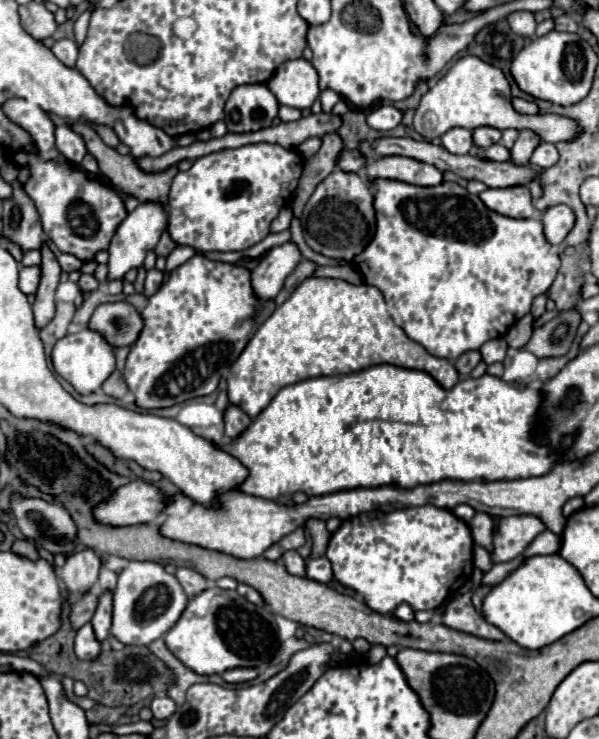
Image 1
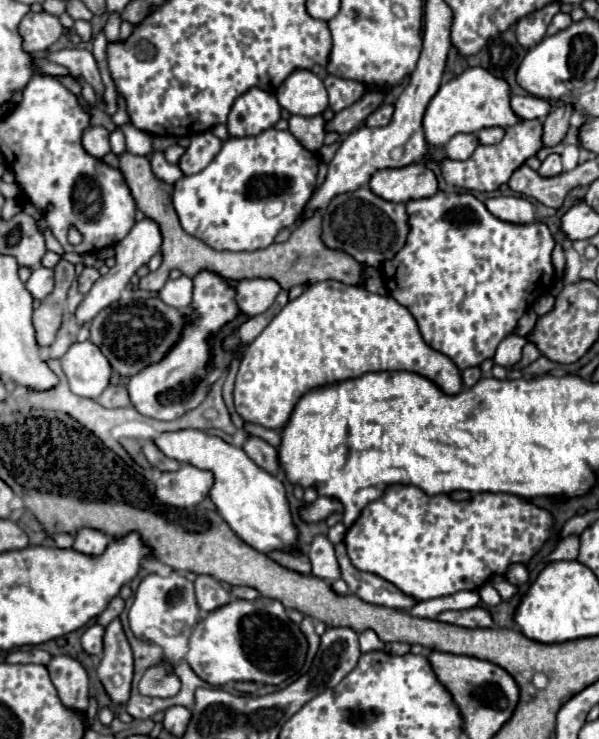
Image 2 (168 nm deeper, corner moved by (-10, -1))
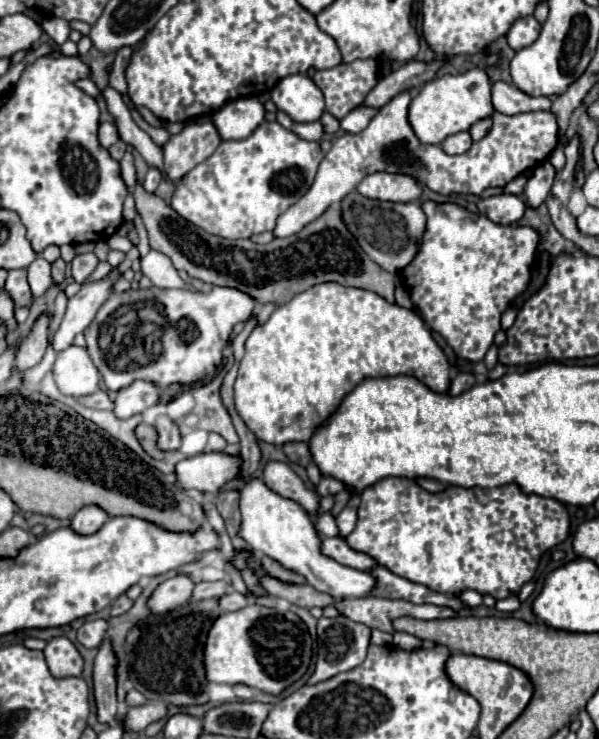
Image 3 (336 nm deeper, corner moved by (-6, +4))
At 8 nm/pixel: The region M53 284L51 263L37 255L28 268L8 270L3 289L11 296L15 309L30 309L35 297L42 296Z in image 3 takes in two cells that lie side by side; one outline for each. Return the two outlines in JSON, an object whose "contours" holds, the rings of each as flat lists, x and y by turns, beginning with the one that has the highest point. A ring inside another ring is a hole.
{"contours":[[[37,255,36,260,26,270,28,283,34,297,42,296,50,286,55,284,51,274,51,263,41,255]],[[12,269,7,271,3,289,11,296,14,308,31,308,35,297,32,295,26,269]]]}

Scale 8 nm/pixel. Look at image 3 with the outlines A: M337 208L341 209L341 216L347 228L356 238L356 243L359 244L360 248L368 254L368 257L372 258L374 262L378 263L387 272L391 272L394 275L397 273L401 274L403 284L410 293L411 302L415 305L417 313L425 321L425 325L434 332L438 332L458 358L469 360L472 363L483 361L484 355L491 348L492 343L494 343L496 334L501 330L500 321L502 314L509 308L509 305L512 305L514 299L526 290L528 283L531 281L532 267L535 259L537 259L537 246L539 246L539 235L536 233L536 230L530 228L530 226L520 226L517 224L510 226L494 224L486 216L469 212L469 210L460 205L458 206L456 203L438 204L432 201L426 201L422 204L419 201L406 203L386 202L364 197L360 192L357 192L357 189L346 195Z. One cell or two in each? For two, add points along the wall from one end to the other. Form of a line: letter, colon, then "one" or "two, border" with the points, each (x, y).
A: two, border (421, 204), (421, 209), (426, 217), (422, 239), (413, 260), (400, 273)

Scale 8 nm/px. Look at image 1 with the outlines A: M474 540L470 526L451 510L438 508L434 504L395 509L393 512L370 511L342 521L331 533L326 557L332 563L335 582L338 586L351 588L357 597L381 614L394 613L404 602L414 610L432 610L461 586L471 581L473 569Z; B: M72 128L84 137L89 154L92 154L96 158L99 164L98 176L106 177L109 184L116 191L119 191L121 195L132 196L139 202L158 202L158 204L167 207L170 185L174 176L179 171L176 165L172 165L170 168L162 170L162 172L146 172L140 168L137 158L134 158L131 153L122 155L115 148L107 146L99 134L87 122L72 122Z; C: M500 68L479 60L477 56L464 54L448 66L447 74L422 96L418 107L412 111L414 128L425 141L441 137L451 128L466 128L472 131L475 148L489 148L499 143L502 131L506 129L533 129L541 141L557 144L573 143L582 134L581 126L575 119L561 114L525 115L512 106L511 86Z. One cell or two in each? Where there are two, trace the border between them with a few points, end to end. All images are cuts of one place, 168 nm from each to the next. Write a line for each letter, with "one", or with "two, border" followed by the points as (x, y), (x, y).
A: one
B: one
C: two, border (472, 131), (482, 125), (496, 127), (501, 131)

